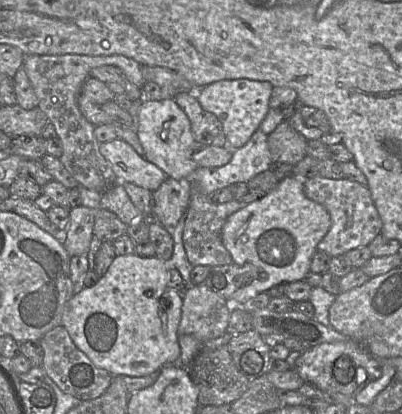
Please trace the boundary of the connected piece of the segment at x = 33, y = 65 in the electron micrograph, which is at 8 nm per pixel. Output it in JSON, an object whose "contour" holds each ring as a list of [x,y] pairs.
{"contour":[[[79,54],[63,55],[27,55],[23,68],[30,80],[31,86],[38,99],[38,108],[53,124],[57,137],[62,146],[60,161],[79,183],[91,191],[104,193],[118,183],[111,164],[100,152],[100,143],[94,135],[95,126],[82,115],[78,106],[83,83],[94,68],[112,65],[119,68],[131,83],[139,88],[146,83],[142,66],[132,58],[124,55],[89,56]]]}

